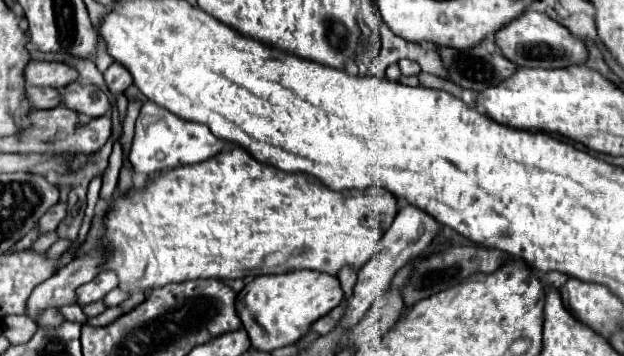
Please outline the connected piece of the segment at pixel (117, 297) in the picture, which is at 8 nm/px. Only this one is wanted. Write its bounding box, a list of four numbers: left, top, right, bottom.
[104,287,130,307]

